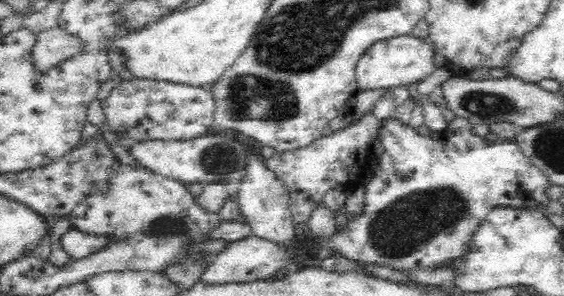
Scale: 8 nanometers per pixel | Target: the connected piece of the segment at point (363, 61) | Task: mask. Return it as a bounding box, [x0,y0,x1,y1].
[355,35,435,90]

